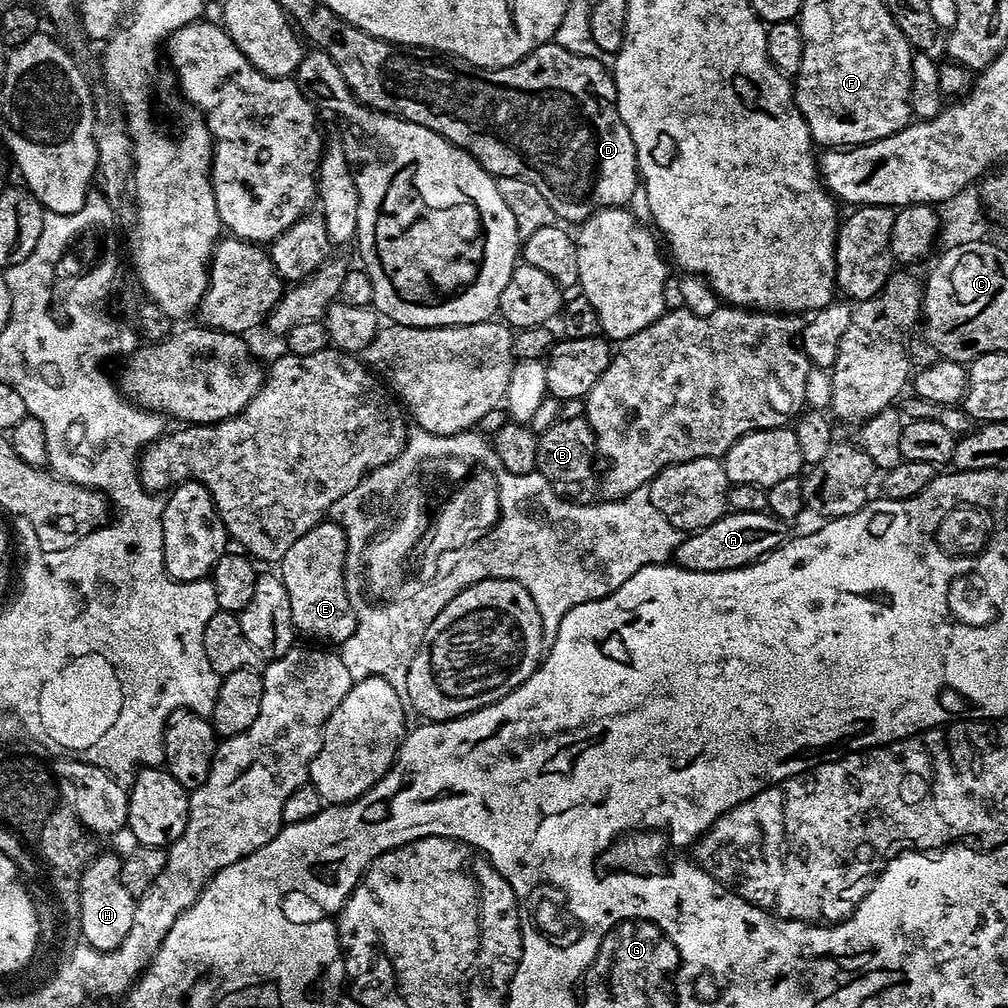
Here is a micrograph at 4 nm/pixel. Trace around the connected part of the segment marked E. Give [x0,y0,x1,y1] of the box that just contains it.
[278,520,357,644]

